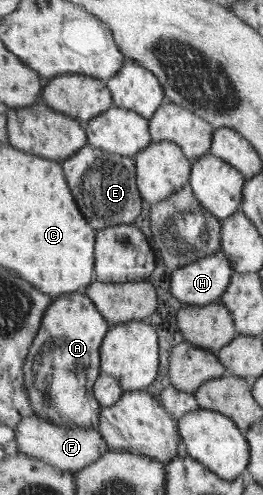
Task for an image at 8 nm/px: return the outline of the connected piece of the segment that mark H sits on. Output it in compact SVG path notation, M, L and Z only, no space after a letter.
M221 251L170 272L170 292L184 306L221 301L235 273L230 259Z

